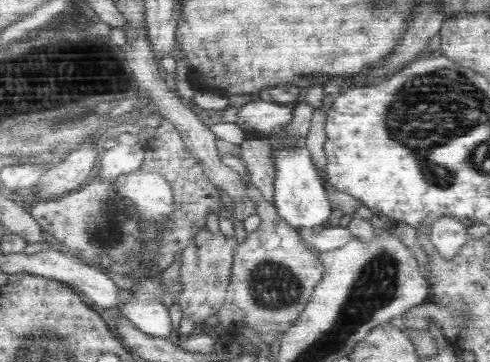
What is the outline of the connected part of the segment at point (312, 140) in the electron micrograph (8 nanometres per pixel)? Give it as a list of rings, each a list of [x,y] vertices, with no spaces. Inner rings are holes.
[[[325,92],[320,108],[317,108],[313,113],[309,134],[305,139],[308,151],[311,154],[311,158],[313,158],[313,164],[317,166],[317,172],[321,172],[322,177],[326,174],[324,146],[327,143],[327,135],[324,127],[326,124],[326,113],[331,105],[333,105],[333,95]]]

